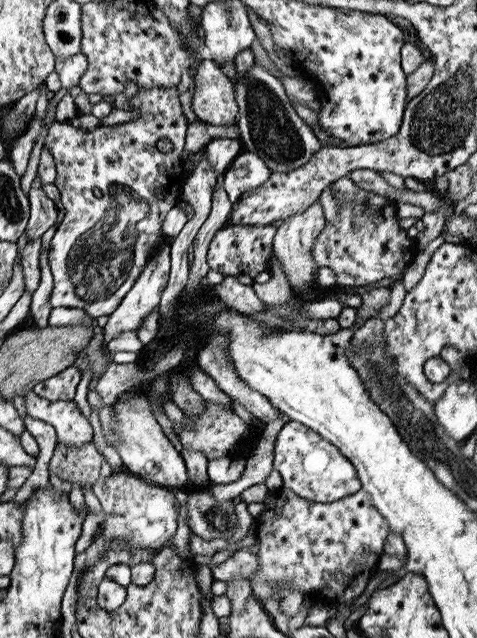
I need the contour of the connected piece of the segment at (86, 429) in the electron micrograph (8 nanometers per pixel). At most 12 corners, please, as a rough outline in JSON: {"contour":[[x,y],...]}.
{"contour":[[33,389],[23,395],[31,419],[55,427],[57,443],[93,441],[73,401],[51,403]]}

